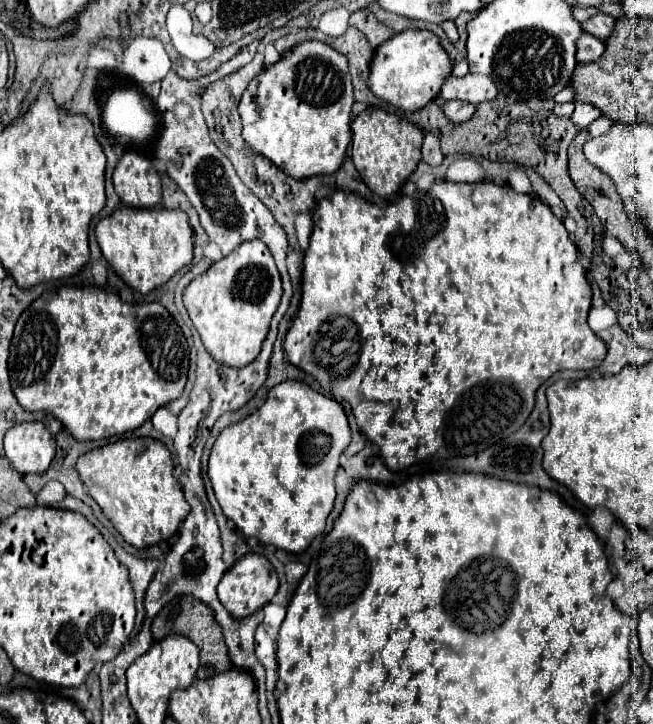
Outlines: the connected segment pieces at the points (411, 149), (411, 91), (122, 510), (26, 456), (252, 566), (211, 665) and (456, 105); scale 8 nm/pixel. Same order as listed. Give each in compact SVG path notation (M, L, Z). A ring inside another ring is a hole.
M365 108L351 124L353 140L351 140L351 158L361 174L363 182L381 198L389 198L409 180L413 170L421 160L421 144L423 130L415 124L403 120L397 114L389 114L381 108Z
M409 28L397 32L381 46L377 46L373 62L369 66L367 86L371 88L371 92L377 98L401 108L403 112L415 112L437 98L445 78L451 74L453 64L439 38L431 30Z
M127 438L95 448L79 458L77 472L105 518L123 536L123 540L135 548L147 548L171 538L189 514L183 488L173 476L171 452L159 440ZM137 448L145 448L145 452L135 456Z
M23 422L5 434L5 454L19 474L43 474L55 456L55 438L41 422Z
M245 554L243 558L239 558L235 562L233 568L229 568L225 572L225 576L221 578L221 582L217 586L217 594L219 594L221 604L233 618L247 618L247 616L255 614L259 608L263 608L275 596L277 586L279 586L277 574L275 574L271 562L261 554Z
M179 596L179 598L171 600L171 602L157 614L157 618L153 620L151 630L153 630L155 640L161 640L161 638L165 638L165 636L169 636L169 634L183 634L183 636L187 636L193 644L197 644L199 656L201 656L201 666L199 666L197 678L209 678L209 676L215 676L215 674L225 672L227 668L231 668L231 660L229 660L229 654L227 654L227 646L225 646L225 640L223 640L221 626L215 622L211 608L205 606L205 604L199 602L199 600L191 600L189 596Z
M451 100L451 102L443 104L443 110L445 110L445 116L453 124L461 124L461 122L467 122L467 120L473 118L477 106L469 104L469 102L463 102L463 100Z

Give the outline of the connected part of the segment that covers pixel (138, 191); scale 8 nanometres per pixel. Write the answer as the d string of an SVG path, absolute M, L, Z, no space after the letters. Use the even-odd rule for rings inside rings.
M125 152L113 172L113 186L123 204L155 208L161 204L161 178L147 156Z

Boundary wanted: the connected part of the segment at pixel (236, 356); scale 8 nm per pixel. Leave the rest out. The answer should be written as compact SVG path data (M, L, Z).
M247 240L223 260L211 264L207 272L193 278L183 292L183 302L209 354L225 366L243 368L261 352L281 296L281 276L271 252L261 240Z

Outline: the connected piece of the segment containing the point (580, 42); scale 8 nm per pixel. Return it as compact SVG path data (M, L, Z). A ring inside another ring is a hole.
M583 32L577 38L577 54L575 54L575 58L579 62L593 62L595 58L599 58L603 54L603 50L605 50L605 44L599 38L595 38L589 32Z

